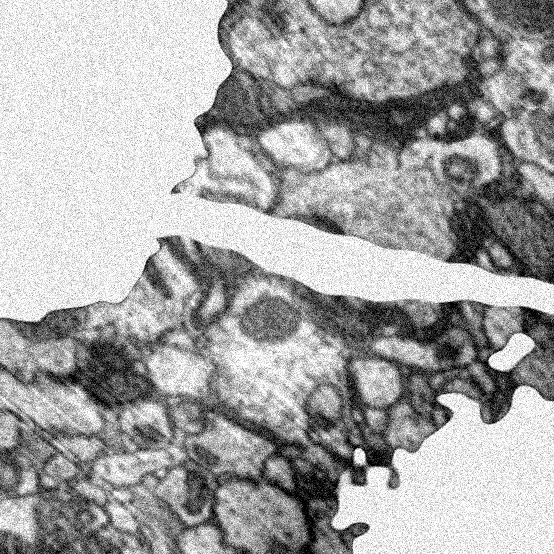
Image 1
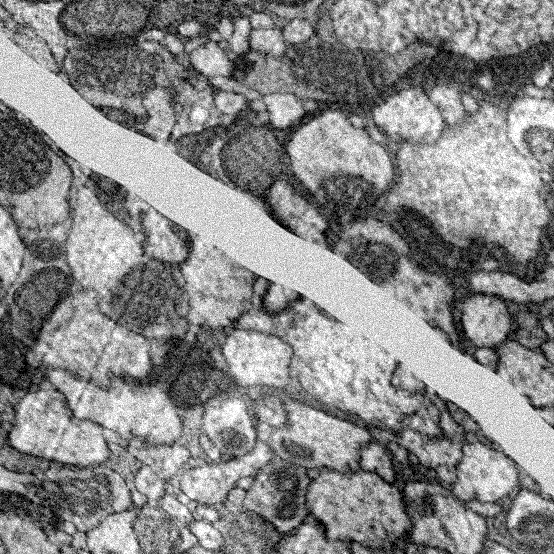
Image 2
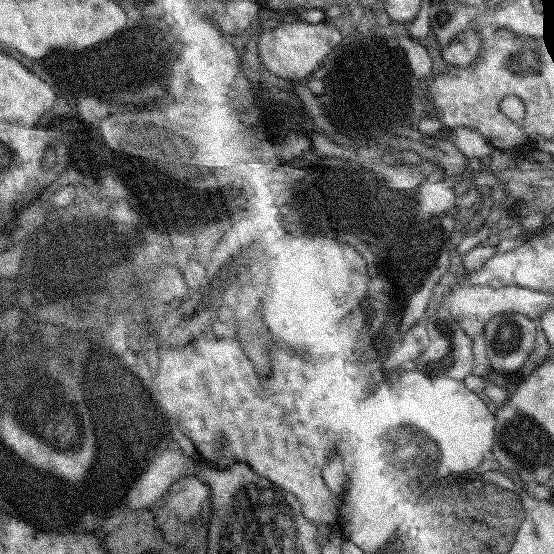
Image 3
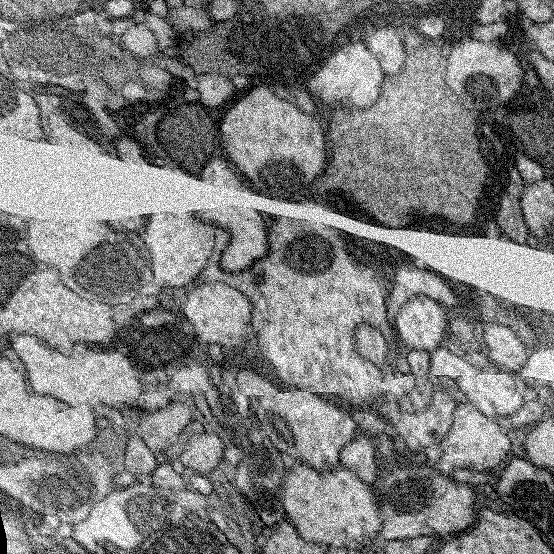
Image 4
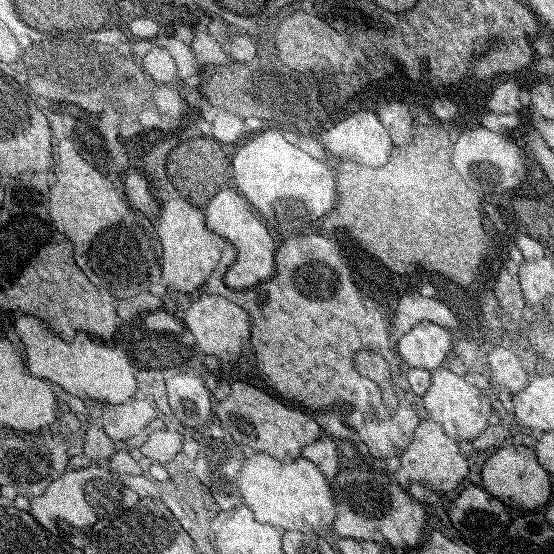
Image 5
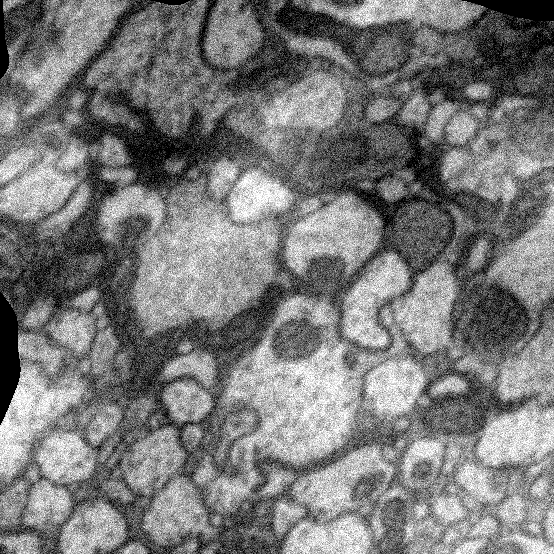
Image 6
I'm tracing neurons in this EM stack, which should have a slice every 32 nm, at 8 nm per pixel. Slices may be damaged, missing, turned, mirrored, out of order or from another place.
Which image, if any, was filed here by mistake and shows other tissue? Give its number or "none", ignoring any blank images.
3

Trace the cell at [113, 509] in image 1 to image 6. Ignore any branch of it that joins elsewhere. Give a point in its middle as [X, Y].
[470, 548]

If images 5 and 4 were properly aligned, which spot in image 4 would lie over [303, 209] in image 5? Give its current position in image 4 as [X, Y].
[293, 175]

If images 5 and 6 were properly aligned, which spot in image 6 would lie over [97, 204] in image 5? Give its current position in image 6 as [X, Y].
[518, 269]

